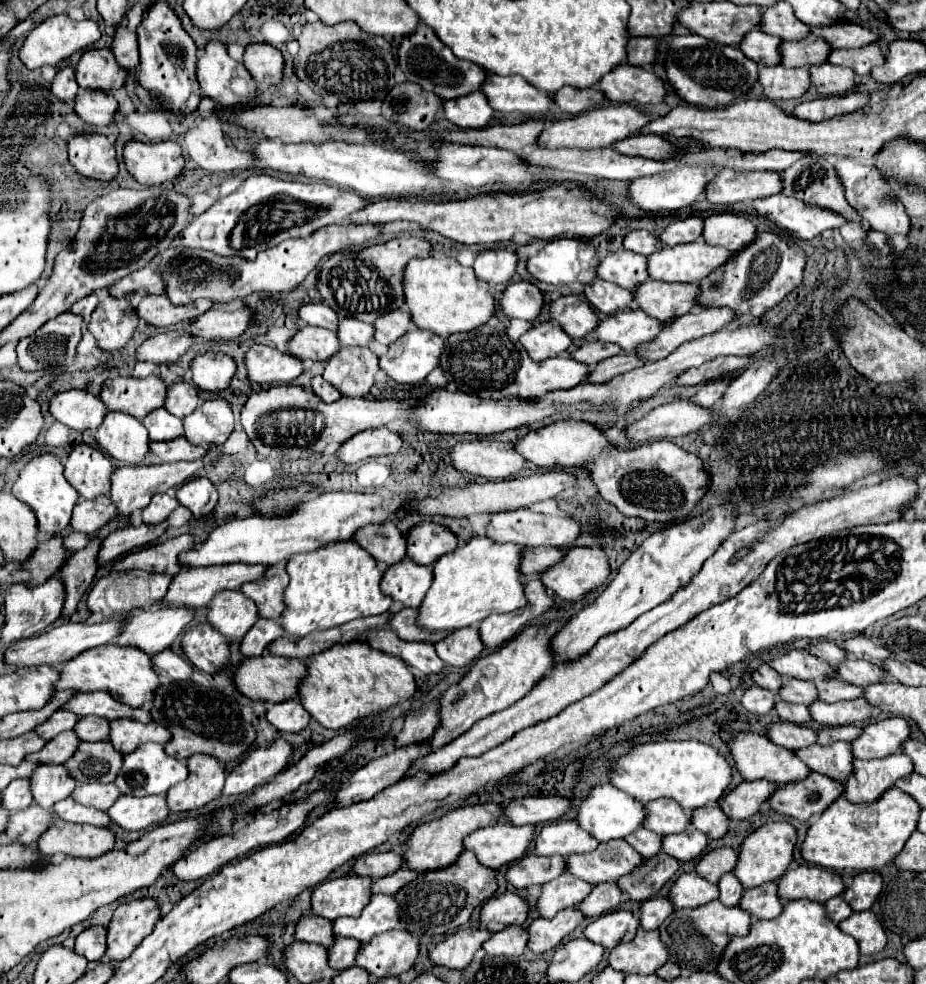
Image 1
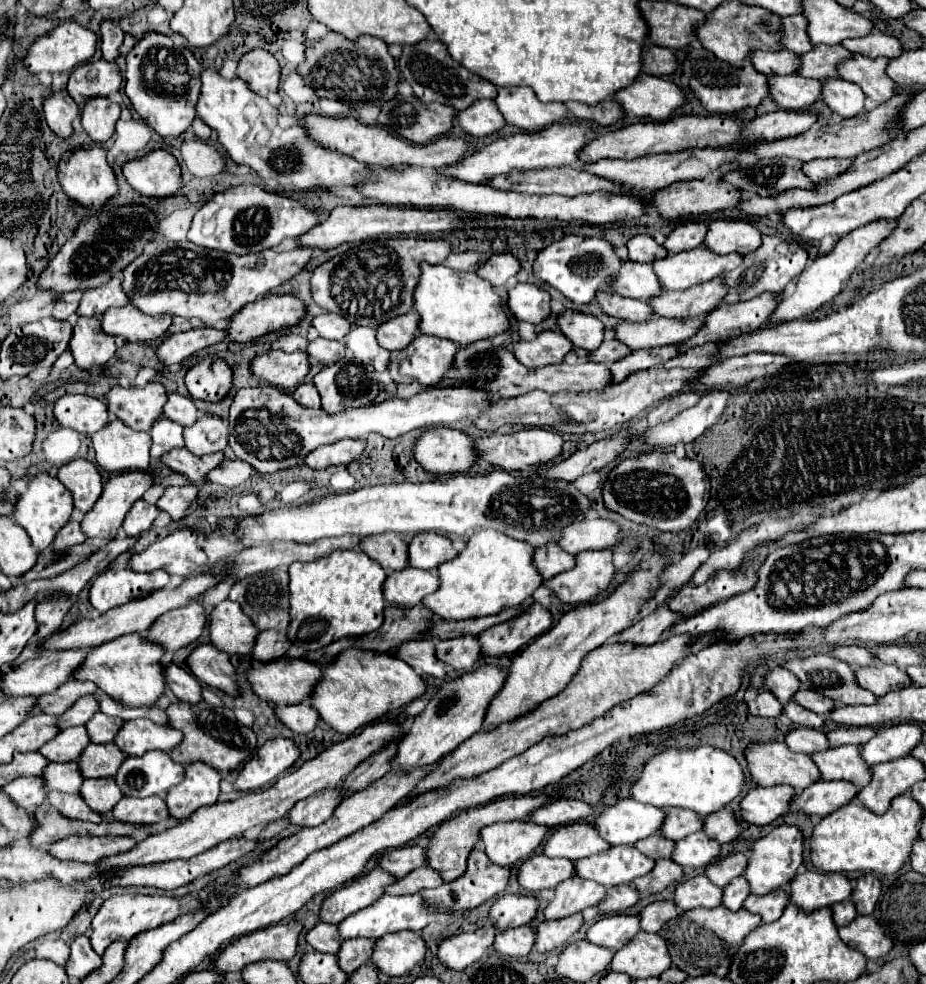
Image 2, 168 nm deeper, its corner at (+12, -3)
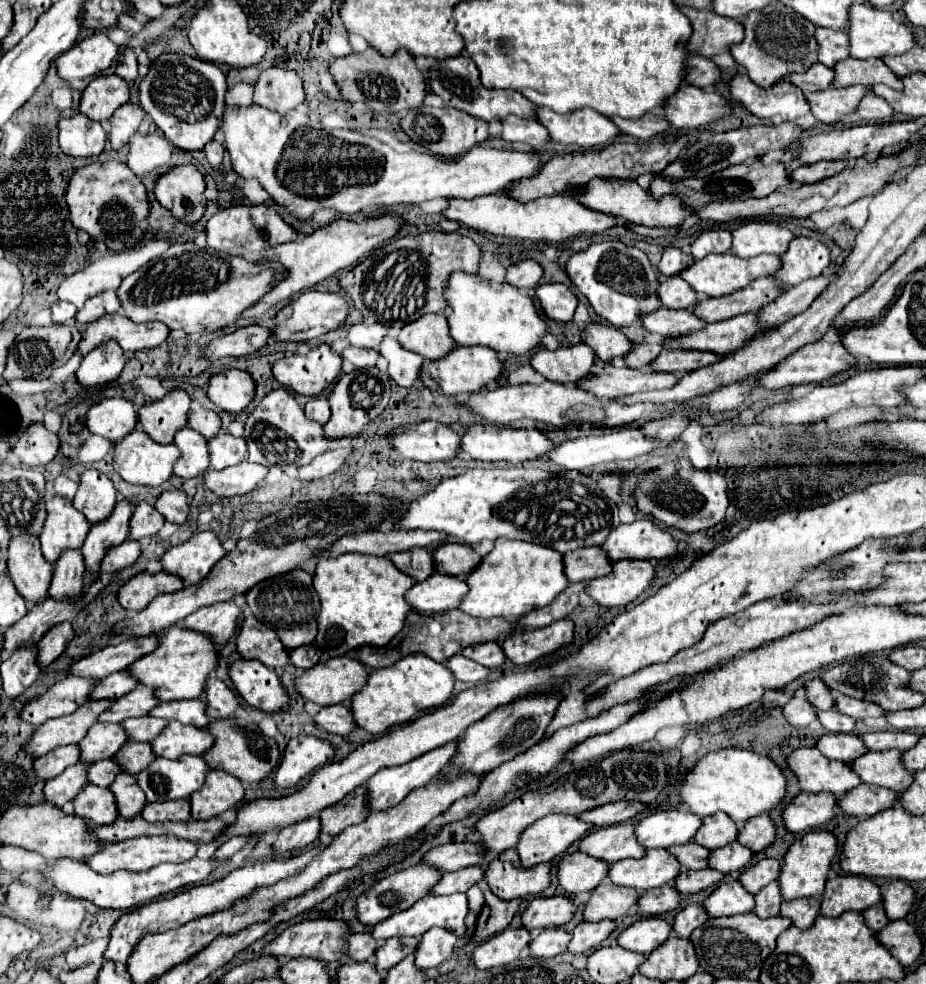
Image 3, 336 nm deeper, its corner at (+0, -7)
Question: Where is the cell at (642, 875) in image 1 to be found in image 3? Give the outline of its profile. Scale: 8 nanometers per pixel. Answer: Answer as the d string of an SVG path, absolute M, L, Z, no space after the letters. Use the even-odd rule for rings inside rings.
M682 869L682 875L678 875L676 879L676 889L680 893L698 893L704 891L716 883L720 883L724 879L724 873L716 871L716 869L702 869L702 871L690 871L690 869Z

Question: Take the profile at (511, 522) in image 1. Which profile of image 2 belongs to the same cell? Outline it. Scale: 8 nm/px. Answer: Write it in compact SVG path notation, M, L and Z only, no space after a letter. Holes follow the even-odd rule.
M592 519L592 521L574 521L560 531L560 539L556 543L576 555L586 549L608 549L618 541L618 525L608 519Z

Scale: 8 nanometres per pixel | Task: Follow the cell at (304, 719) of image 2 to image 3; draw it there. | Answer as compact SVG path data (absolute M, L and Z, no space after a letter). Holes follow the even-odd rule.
M350 701L322 707L322 711L314 719L328 733L336 733L336 735L348 735L350 731L354 731L358 727L354 721L354 715L350 711Z

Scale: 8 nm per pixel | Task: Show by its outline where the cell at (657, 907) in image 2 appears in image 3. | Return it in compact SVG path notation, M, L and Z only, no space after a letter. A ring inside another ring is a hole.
M688 905L688 907L684 907L682 911L676 913L672 927L674 927L674 931L676 931L678 937L688 939L692 935L692 931L696 927L704 925L706 921L708 921L708 913L706 913L704 907L700 907L700 905Z

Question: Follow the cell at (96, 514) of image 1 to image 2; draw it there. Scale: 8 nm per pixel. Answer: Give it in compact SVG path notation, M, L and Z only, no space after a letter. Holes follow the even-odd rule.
M68 521L60 531L58 531L58 535L56 535L56 539L54 539L54 547L58 549L58 551L62 551L64 547L70 547L70 545L78 545L78 543L84 543L86 541L86 535L84 535L84 531L82 531L82 527L80 527L80 521Z

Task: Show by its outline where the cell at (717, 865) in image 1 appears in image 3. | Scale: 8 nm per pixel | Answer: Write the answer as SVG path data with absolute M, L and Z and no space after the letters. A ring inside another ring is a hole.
M760 859L758 863L754 863L752 867L748 867L740 875L740 883L750 893L758 893L770 881L776 881L780 877L780 869L782 869L782 863L780 861L776 861L776 859Z

